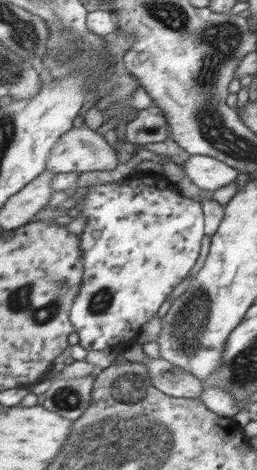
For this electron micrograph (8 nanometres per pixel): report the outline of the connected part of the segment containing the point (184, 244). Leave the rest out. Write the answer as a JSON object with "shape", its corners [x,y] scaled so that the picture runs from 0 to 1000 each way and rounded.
{"shape":[[[533,370],[482,385],[339,400],[339,415],[292,436],[311,445],[307,460],[339,462],[339,479],[307,500],[327,581],[307,626],[272,657],[268,681],[307,713],[304,732],[339,747],[362,747],[537,719],[553,694],[611,668],[650,630],[767,562],[798,491],[782,428],[716,419],[634,379]]]}

